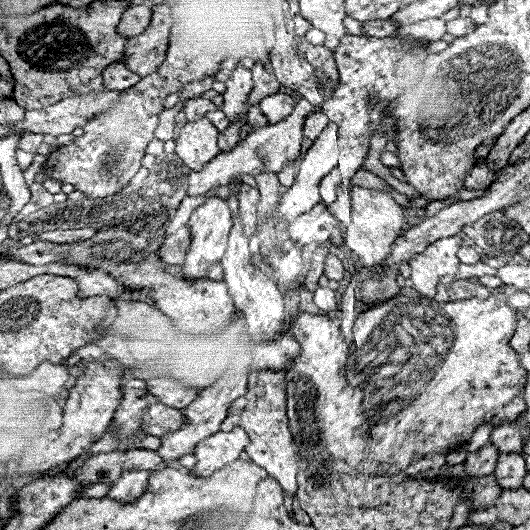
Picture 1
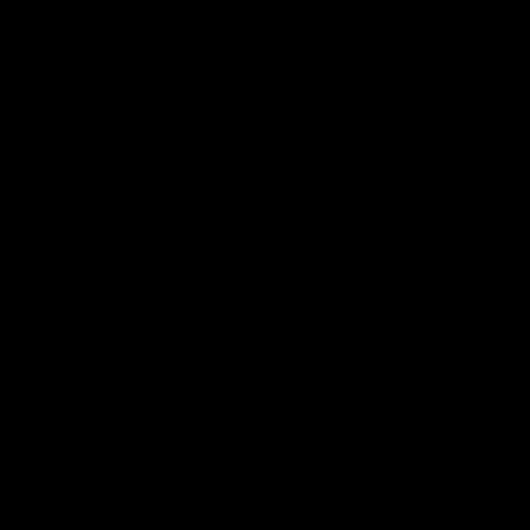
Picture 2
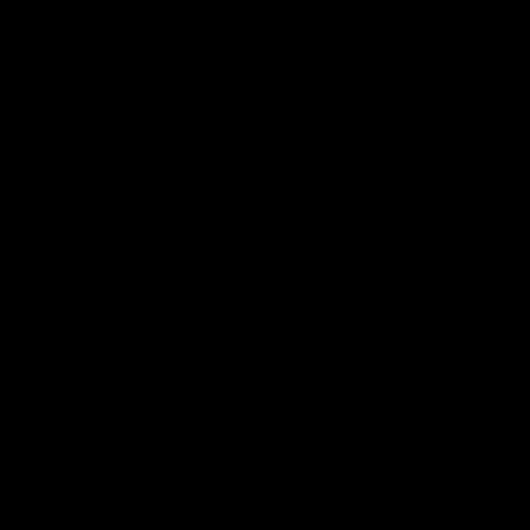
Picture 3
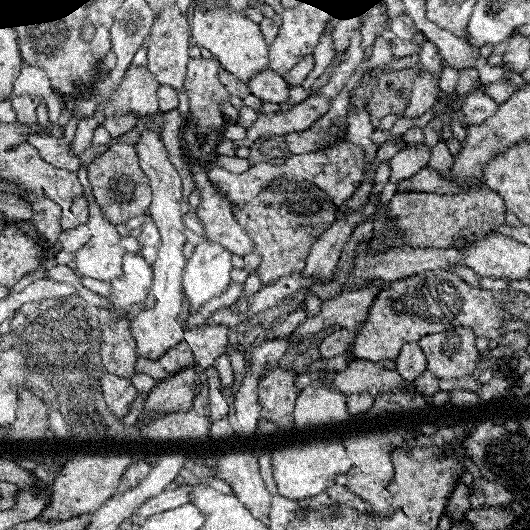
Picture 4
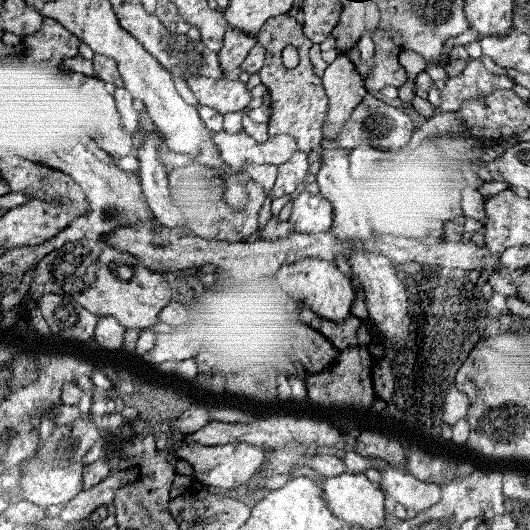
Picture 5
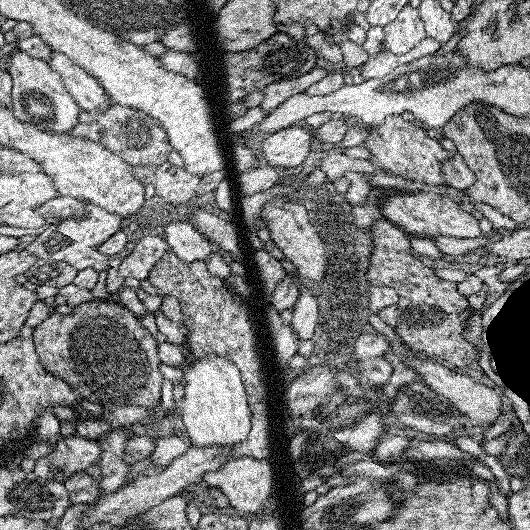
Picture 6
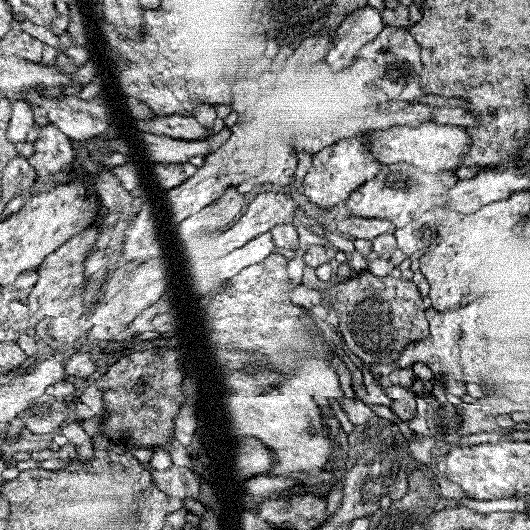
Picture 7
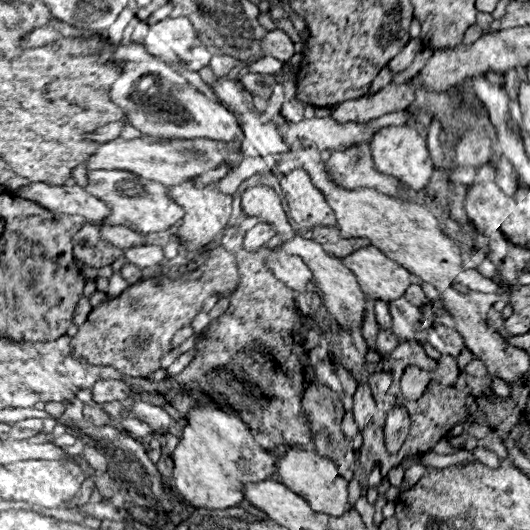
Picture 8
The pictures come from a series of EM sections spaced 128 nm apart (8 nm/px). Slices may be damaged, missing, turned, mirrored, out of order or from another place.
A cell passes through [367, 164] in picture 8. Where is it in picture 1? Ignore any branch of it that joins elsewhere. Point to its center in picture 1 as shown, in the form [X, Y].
[273, 108]

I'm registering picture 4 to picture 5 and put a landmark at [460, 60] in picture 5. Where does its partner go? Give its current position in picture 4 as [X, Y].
[22, 116]

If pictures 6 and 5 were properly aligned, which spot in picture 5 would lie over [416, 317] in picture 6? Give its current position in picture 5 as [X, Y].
[495, 424]

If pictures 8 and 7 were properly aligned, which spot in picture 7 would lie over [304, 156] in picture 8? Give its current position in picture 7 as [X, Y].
[224, 162]

